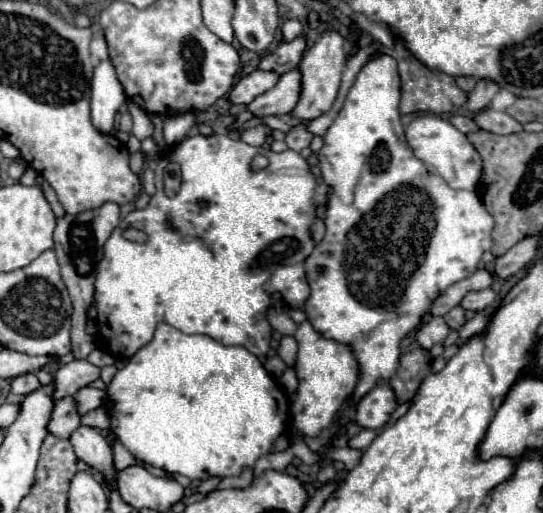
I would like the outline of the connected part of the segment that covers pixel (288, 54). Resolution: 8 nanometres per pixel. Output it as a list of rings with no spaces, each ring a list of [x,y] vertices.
[[[297,36],[291,42],[281,42],[275,52],[267,54],[259,62],[257,68],[261,68],[261,70],[273,70],[277,74],[285,74],[285,72],[289,72],[289,70],[299,66],[299,62],[303,58],[305,46],[307,46],[307,38],[305,36]]]

